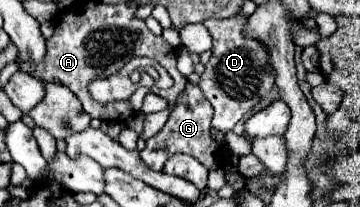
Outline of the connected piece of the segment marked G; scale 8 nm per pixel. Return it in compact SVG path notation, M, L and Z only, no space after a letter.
M188 83L186 85L186 91L188 91L188 99L178 105L166 125L162 127L162 131L158 131L154 137L150 137L146 141L146 147L140 151L140 157L142 161L146 163L146 167L150 167L152 171L160 171L166 163L168 157L172 157L174 153L188 153L196 159L200 159L206 167L214 167L216 163L220 163L220 151L218 151L218 145L210 139L210 121L212 121L212 105L208 103L208 99L204 97L204 93L200 91L198 85L192 85Z

